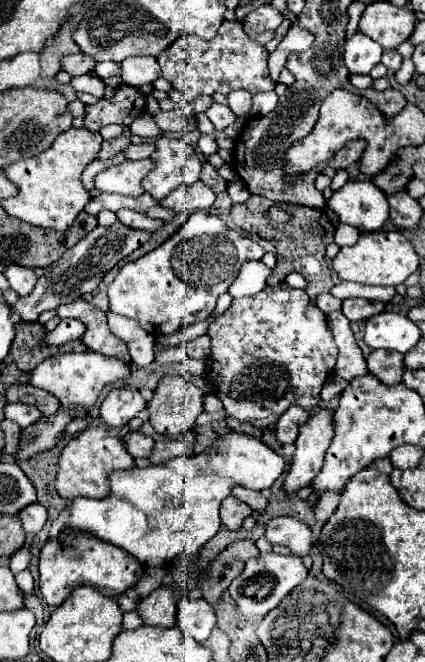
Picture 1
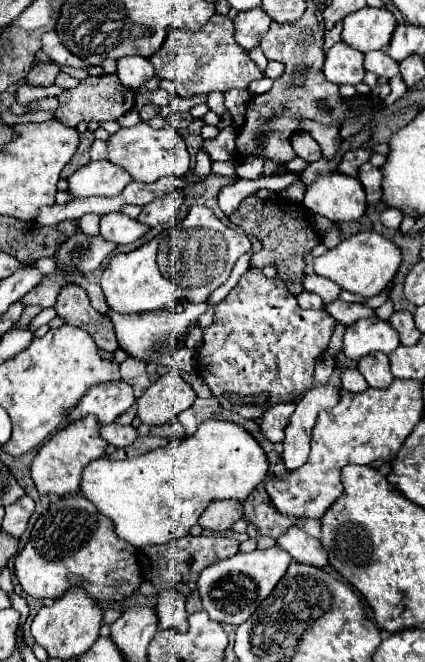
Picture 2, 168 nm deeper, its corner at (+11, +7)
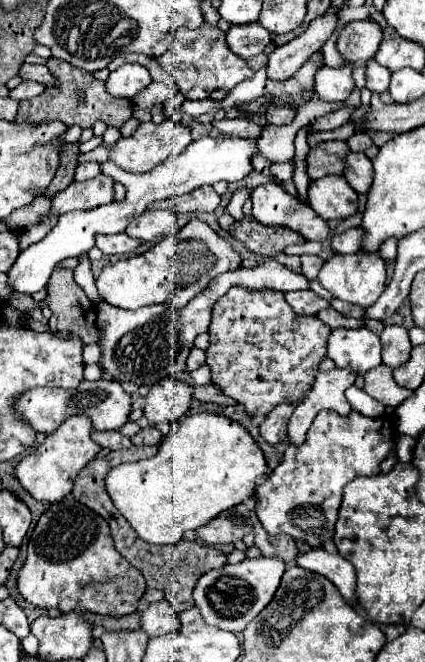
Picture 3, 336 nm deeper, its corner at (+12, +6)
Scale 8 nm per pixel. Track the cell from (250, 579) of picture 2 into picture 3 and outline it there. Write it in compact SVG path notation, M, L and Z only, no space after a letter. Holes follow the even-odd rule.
M246 558L240 564L226 564L202 574L194 586L194 600L210 626L240 634L246 624L252 622L272 600L282 574L284 562L280 562L280 558Z

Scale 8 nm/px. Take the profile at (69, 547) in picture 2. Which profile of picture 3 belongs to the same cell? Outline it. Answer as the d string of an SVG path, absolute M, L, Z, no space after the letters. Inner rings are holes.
M64 498L56 504L50 504L50 508L40 516L28 542L26 562L18 572L18 592L26 602L40 608L56 608L60 612L90 610L90 612L108 614L108 616L124 616L136 610L144 590L146 590L146 584L142 574L134 570L128 564L128 560L116 550L114 538L110 534L110 526L100 514L96 514L94 510L88 510L84 504L76 500ZM134 574L138 576L138 582L132 582Z

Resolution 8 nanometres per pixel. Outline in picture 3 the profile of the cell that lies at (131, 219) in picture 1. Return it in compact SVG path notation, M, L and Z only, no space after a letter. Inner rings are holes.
M98 234L96 236L96 248L102 250L102 254L128 254L140 246L138 238L128 238L128 234Z

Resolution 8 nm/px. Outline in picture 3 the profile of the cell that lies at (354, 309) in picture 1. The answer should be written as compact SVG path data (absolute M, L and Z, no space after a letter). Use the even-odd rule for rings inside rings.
M328 306L326 310L320 310L318 318L328 324L330 328L360 328L362 326L362 320L356 320L356 318L348 318L340 312L336 312L332 306Z

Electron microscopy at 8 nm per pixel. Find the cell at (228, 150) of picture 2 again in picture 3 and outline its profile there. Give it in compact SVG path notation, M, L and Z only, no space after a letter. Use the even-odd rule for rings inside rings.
M204 136L200 140L194 140L186 148L184 154L162 162L148 174L132 174L132 172L120 170L116 164L100 164L104 174L110 174L120 184L124 184L126 198L122 202L112 202L112 204L98 206L98 208L84 210L84 212L60 214L58 224L40 242L32 244L20 252L14 266L8 270L8 286L12 286L12 292L20 292L20 294L34 294L34 292L46 288L54 266L64 258L72 258L72 256L76 258L82 252L88 252L94 246L96 234L124 232L126 226L136 216L140 216L146 210L146 206L154 200L182 196L182 194L192 192L198 186L214 184L220 180L240 182L252 170L250 158L256 154L258 154L256 140L244 140L244 138L236 138L236 136L218 136L218 138Z

